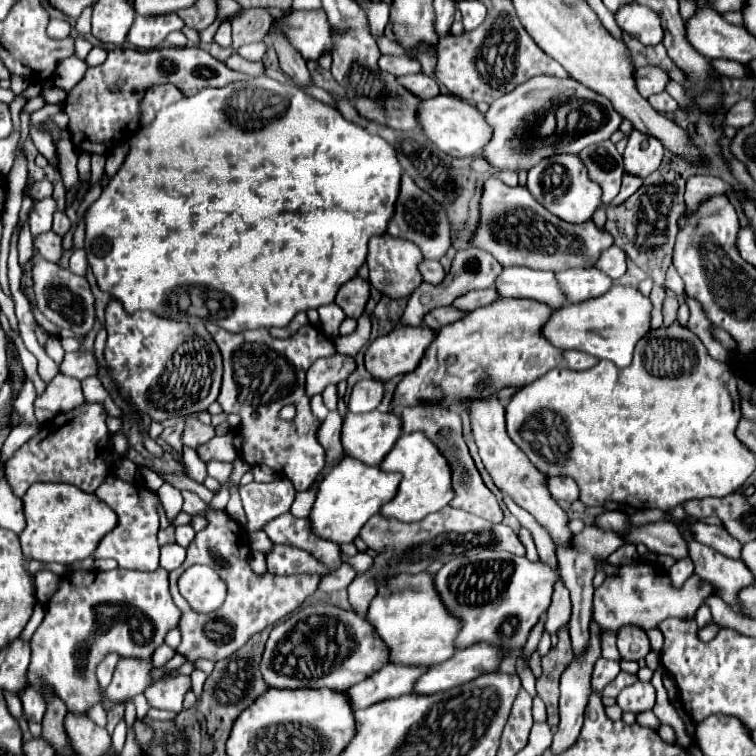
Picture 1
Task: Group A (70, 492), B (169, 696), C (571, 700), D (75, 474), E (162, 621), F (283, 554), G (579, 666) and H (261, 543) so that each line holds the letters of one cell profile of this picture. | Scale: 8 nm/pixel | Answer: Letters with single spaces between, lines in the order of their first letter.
A
B
C G
D
E
F
H

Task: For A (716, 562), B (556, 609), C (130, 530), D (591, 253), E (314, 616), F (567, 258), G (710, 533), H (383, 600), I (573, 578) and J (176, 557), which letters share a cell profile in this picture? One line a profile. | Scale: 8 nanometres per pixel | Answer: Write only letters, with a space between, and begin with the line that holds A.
A
B
C
D F
E
G
H
I
J

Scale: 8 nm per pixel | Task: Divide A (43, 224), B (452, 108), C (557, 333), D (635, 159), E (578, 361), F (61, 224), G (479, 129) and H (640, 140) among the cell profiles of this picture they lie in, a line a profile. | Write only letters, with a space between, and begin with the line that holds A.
A
B G
C
D H
E
F

